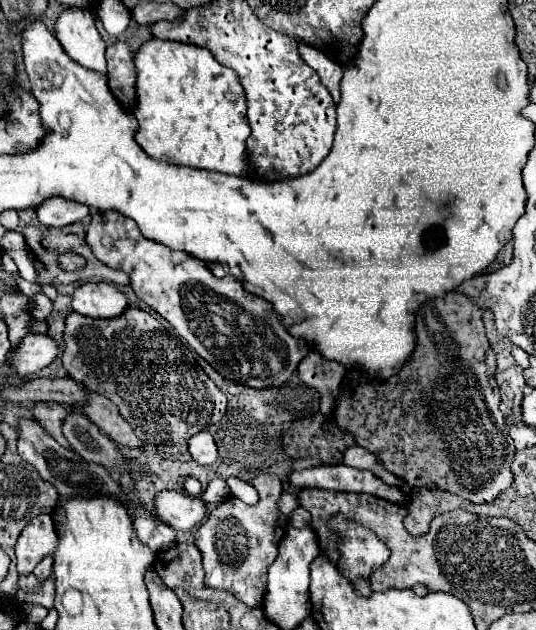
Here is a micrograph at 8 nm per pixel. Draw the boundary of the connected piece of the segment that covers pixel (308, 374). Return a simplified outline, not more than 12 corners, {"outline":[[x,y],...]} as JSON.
{"outline":[[309,352],[299,378],[319,390],[323,414],[331,414],[345,368]]}

